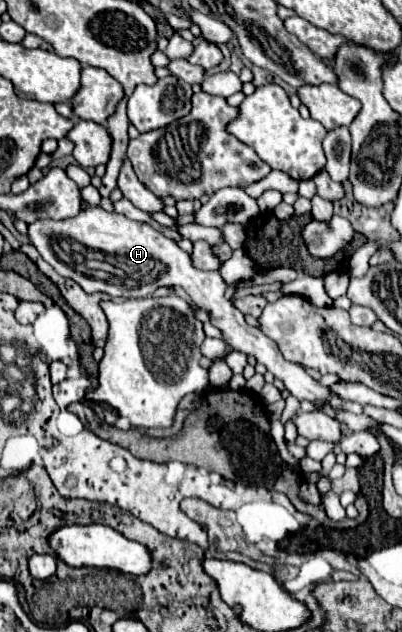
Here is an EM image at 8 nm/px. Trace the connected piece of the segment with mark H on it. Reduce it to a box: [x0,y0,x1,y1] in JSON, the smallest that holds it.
[27,206,361,414]

